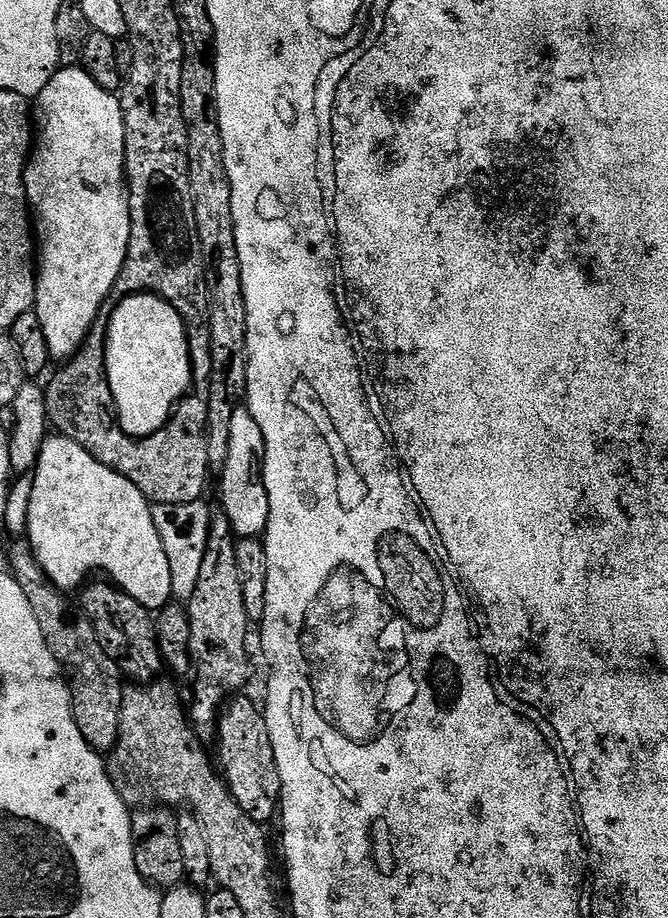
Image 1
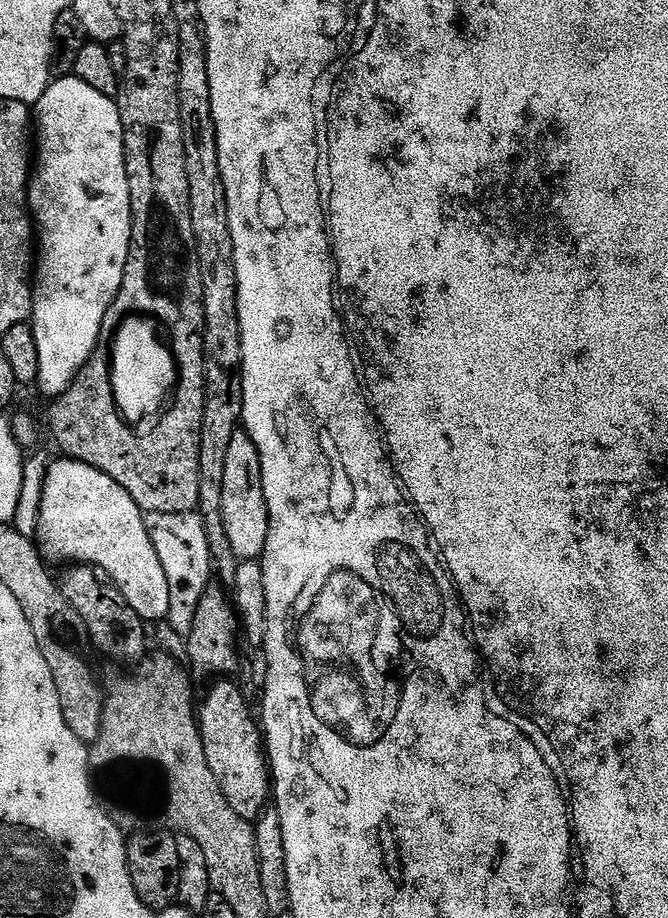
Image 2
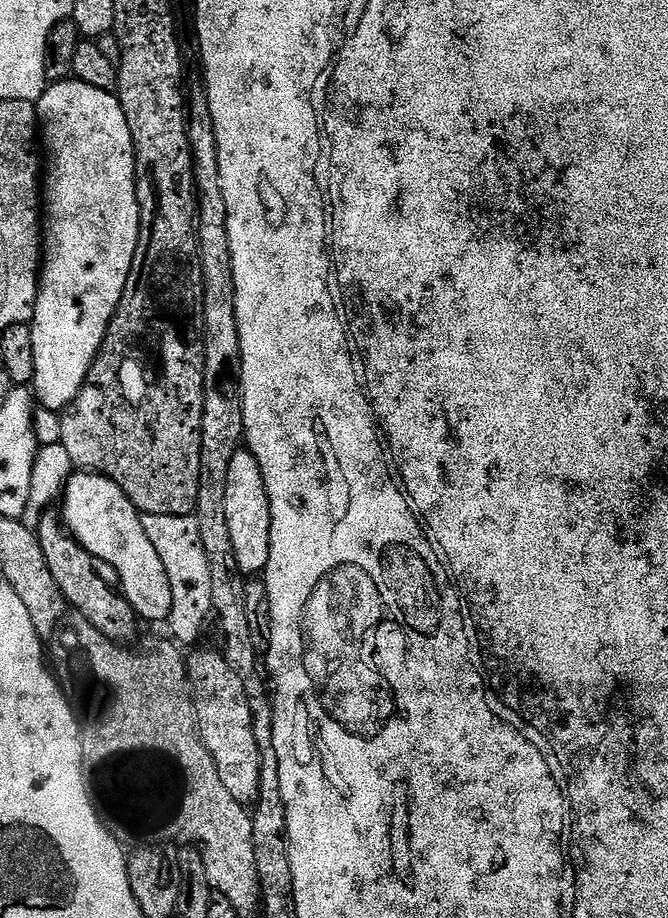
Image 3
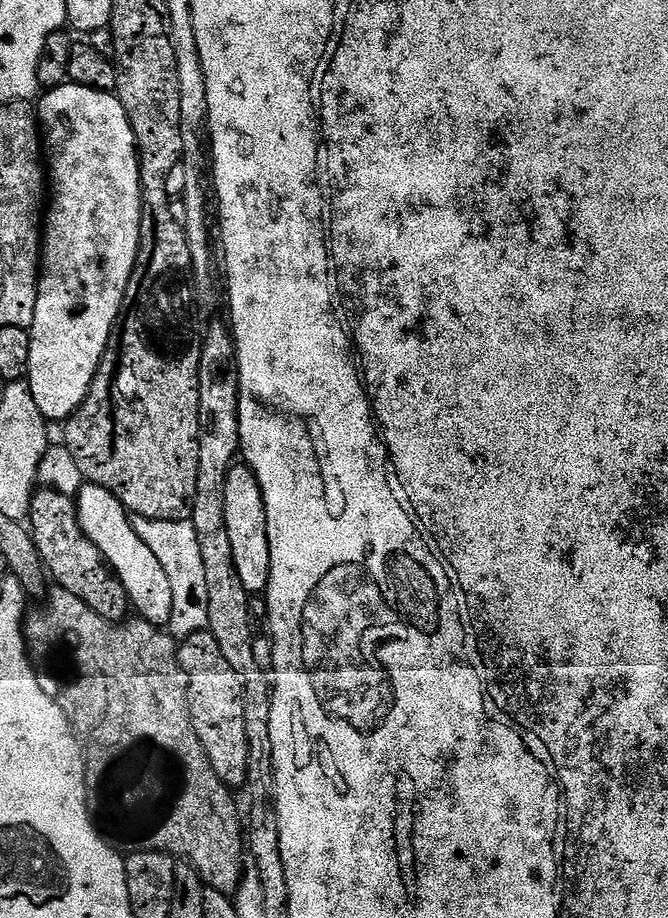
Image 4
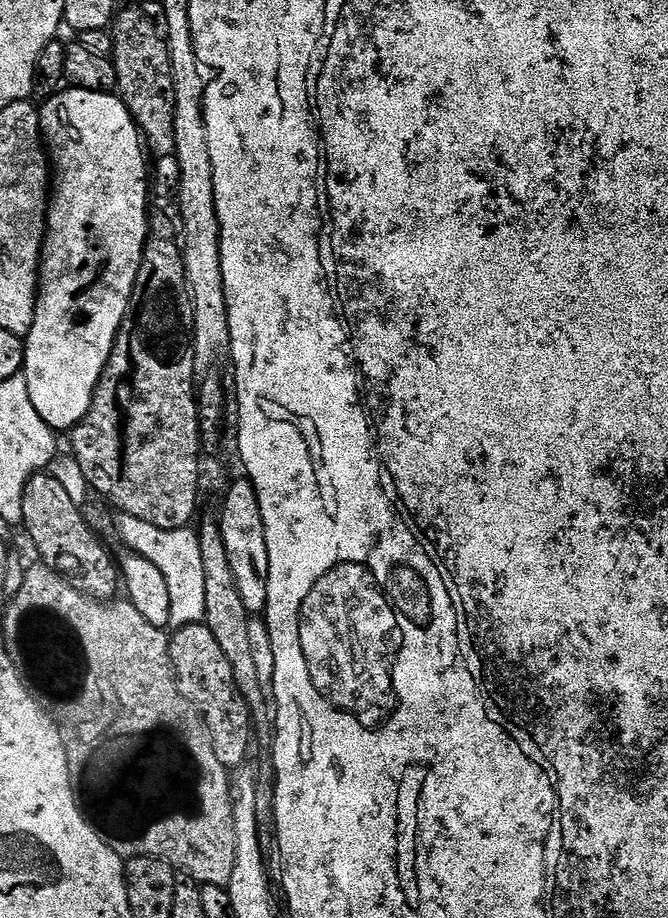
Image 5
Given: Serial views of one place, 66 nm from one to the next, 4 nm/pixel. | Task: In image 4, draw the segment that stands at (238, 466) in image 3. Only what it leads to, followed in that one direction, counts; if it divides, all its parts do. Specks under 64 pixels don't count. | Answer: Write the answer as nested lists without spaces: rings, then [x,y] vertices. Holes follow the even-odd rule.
[[[234,466],[226,478],[226,530],[230,533],[230,547],[234,549],[234,570],[238,570],[238,578],[242,578],[242,586],[246,586],[249,594],[267,593],[270,582],[270,538],[262,490],[258,486],[258,478],[246,466]]]

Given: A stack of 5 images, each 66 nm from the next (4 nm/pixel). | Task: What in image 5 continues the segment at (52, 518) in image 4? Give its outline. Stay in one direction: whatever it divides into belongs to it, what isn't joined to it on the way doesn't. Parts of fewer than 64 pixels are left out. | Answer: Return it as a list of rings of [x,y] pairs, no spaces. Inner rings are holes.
[[[47,471],[37,472],[26,482],[26,490],[22,494],[22,528],[28,531],[36,552],[41,556],[43,567],[51,568],[74,590],[78,590],[94,598],[111,602],[117,599],[122,588],[122,572],[112,561],[104,544],[96,540],[96,532],[84,521],[81,505],[66,494],[66,486],[58,482],[55,474]]]

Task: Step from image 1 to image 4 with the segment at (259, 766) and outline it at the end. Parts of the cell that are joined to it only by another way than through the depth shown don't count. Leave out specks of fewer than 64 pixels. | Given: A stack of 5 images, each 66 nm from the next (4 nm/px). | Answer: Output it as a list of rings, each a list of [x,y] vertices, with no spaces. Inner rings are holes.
[[[206,630],[179,641],[176,661],[188,683],[188,709],[192,725],[214,766],[214,774],[218,774],[228,789],[243,789],[248,783],[248,743],[242,682],[238,682],[238,674],[234,674],[230,662],[222,658],[222,649],[214,634]]]

